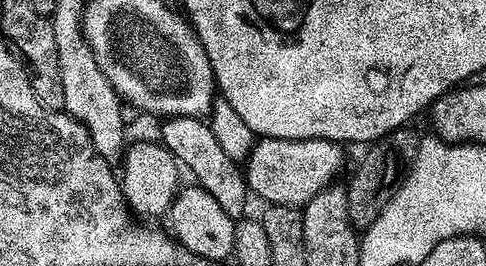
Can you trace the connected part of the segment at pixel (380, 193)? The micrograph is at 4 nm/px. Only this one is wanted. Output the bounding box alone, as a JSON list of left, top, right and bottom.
[344,127,418,230]

